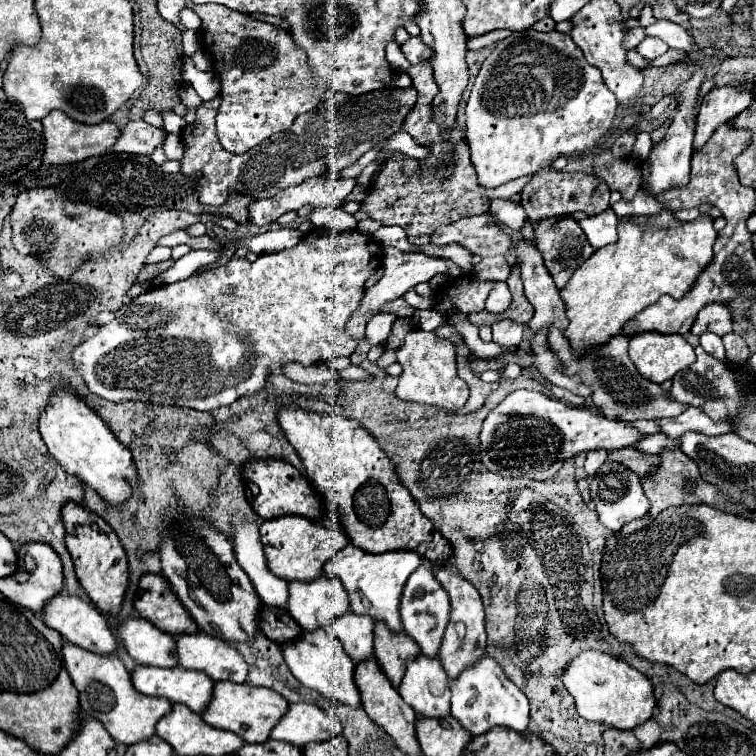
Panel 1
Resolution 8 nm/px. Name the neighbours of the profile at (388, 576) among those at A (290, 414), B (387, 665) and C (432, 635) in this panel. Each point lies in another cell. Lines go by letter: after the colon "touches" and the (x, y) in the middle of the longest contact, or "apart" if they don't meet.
A: touches (387, 551)
B: touches (388, 627)
C: touches (401, 597)

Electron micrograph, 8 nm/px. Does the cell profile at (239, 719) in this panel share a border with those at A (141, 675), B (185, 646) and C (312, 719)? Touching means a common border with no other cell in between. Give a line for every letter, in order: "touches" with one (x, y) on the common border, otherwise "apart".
A: touches (209, 699)
B: touches (231, 681)
C: touches (279, 720)

